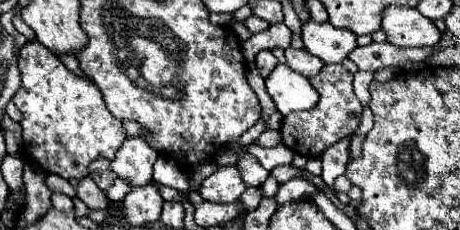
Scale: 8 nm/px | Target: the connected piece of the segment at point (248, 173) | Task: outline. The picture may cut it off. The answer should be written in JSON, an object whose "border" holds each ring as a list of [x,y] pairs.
{"border":[[[247,154],[247,158],[241,158],[241,160],[237,162],[237,166],[241,168],[241,176],[243,176],[245,184],[247,184],[247,186],[253,186],[253,188],[263,186],[263,182],[265,182],[267,176],[269,176],[269,172],[267,172],[253,156],[249,156],[249,154]]]}

